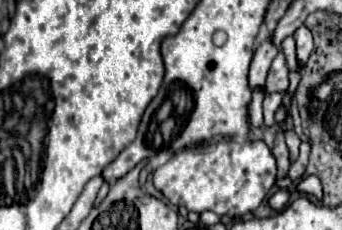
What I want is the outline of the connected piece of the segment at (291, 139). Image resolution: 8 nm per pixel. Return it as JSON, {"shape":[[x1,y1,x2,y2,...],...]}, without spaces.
{"shape":[[285,130,283,134,285,134,285,142,289,146,289,152,291,152,291,160,295,162,297,156,299,156,299,144,301,144,301,140,299,140,299,136,293,130]]}

